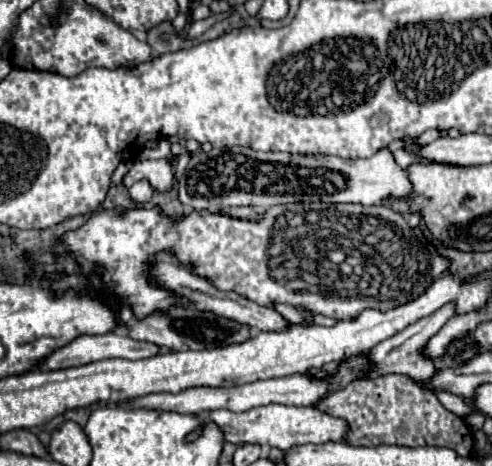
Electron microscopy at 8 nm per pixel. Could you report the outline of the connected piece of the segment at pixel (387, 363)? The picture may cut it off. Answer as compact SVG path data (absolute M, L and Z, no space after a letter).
M444 306L438 310L438 314L430 314L430 318L422 318L416 324L404 328L392 338L382 340L368 352L368 370L364 372L364 378L378 378L386 374L406 374L416 382L426 382L434 374L434 362L424 354L426 344L432 336L440 332L440 328L454 316L454 306Z

